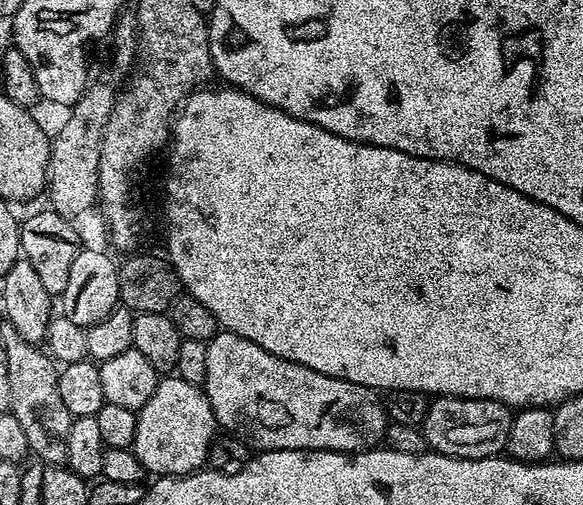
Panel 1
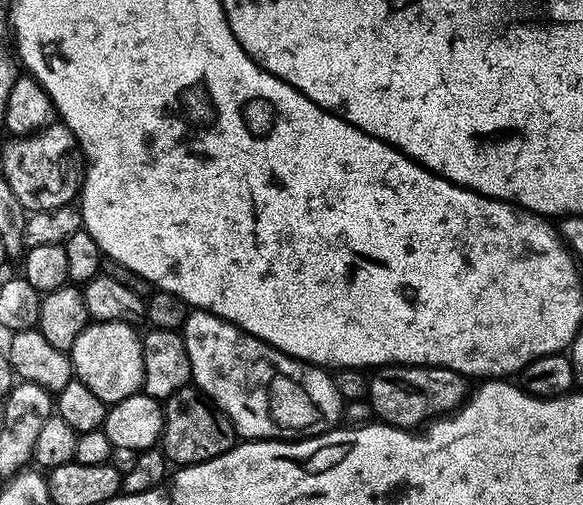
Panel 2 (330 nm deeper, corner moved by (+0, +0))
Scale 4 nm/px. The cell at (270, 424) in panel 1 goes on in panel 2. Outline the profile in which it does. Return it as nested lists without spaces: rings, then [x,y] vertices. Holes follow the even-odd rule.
[[[189,311],[182,335],[186,342],[186,354],[190,354],[191,383],[205,392],[216,408],[226,414],[226,418],[230,418],[237,437],[245,441],[302,440],[330,432],[341,423],[346,401],[338,394],[332,376],[325,369],[279,352],[274,346],[243,332],[213,312]]]

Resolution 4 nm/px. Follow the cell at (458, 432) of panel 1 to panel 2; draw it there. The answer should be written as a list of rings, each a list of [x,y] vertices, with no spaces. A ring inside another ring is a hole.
[[[381,366],[371,373],[366,398],[372,403],[377,421],[391,424],[394,428],[416,430],[455,412],[470,395],[468,384],[465,377],[449,368],[408,366],[397,371],[392,366]]]

